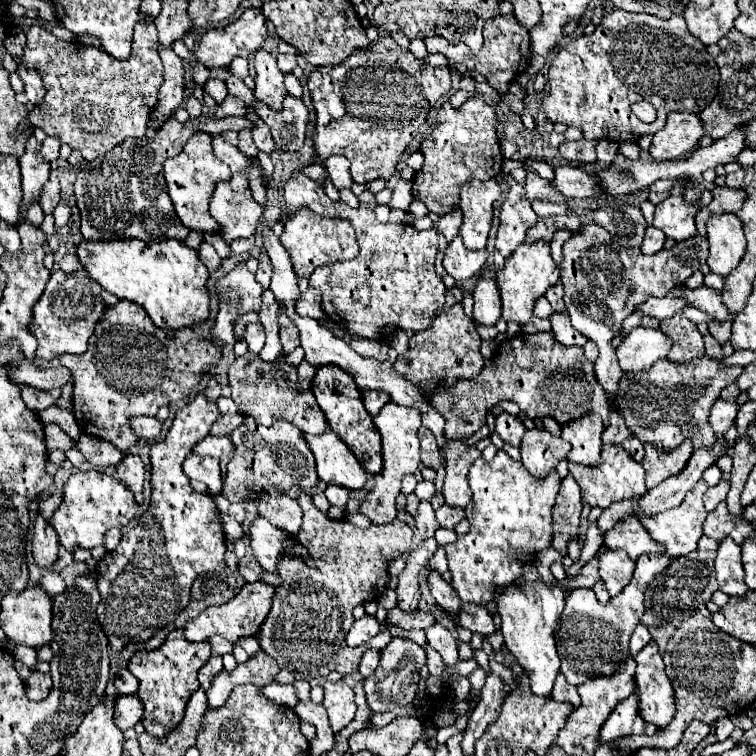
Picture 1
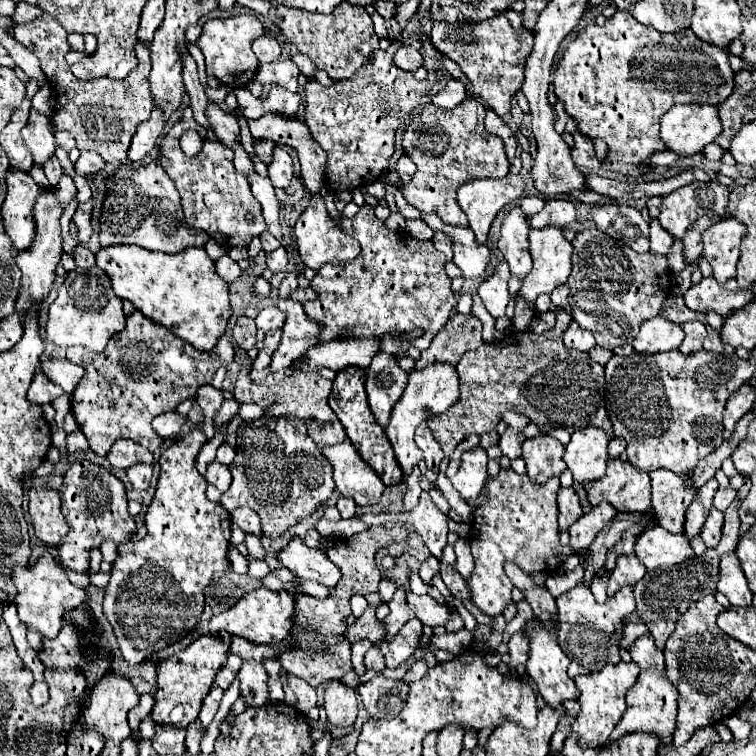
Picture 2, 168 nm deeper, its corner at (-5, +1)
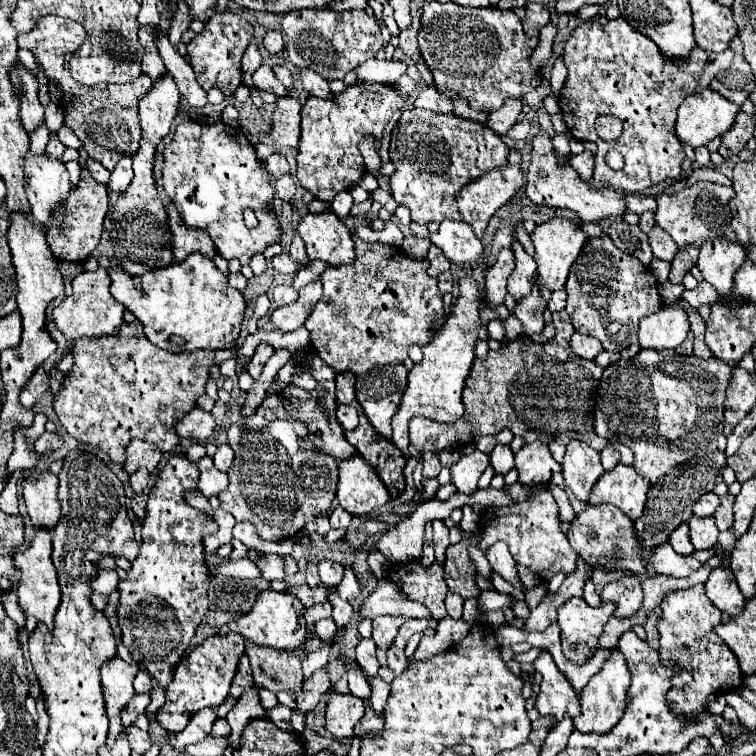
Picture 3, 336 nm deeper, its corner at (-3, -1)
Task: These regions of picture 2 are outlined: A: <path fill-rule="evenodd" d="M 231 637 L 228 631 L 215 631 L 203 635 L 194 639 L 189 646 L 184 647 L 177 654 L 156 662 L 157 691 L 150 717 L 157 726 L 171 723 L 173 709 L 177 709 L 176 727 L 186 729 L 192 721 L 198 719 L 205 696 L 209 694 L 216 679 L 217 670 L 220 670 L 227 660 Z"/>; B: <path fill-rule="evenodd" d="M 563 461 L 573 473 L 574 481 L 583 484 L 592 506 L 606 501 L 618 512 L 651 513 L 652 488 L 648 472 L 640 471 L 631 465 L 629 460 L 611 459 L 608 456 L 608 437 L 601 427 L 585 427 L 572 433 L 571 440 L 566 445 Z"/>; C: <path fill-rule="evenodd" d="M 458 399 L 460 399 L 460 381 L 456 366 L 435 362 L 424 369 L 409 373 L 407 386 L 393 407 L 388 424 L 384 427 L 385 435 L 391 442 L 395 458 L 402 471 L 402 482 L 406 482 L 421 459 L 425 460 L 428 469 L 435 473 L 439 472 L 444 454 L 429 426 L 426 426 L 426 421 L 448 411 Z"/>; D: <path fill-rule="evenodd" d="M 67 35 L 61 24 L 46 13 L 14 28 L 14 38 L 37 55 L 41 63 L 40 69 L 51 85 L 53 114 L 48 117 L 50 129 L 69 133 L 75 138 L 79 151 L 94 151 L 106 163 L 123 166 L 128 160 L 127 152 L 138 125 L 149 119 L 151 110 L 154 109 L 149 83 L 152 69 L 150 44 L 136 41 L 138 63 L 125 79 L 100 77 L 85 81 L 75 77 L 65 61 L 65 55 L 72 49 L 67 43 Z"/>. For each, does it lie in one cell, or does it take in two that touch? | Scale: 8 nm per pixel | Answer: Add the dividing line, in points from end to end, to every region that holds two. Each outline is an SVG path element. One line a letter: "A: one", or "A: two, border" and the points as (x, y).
A: one
B: two, border (609, 457), (605, 465), (604, 475), (591, 481), (586, 481), (583, 484)
C: two, border (425, 422), (414, 431), (413, 436), (414, 442), (424, 458)
D: one

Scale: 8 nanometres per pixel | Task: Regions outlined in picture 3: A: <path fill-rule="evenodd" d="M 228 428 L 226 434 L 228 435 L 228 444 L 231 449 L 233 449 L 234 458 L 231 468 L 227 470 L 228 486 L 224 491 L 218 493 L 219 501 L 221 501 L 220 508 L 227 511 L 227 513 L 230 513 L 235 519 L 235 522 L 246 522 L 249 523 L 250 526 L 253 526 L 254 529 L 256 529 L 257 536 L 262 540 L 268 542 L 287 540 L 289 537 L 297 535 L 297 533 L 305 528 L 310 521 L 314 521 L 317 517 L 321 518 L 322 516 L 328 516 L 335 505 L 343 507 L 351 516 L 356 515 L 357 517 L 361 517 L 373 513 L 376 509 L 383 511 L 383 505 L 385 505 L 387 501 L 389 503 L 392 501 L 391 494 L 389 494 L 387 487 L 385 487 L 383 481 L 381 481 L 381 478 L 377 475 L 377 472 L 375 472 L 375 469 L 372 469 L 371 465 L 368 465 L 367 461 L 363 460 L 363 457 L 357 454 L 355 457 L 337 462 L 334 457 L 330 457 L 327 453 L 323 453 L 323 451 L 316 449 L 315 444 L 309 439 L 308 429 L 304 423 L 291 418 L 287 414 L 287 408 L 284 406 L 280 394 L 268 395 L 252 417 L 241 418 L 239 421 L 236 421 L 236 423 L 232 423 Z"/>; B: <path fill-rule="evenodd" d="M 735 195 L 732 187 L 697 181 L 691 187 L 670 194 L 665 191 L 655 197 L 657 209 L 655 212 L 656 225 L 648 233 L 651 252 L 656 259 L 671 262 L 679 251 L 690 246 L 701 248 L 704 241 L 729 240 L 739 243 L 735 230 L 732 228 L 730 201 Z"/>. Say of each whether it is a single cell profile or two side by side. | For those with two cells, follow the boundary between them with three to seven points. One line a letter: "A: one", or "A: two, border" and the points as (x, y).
A: two, border (338, 462), (337, 483), (336, 504)
B: two, border (656, 225), (660, 226), (680, 247)

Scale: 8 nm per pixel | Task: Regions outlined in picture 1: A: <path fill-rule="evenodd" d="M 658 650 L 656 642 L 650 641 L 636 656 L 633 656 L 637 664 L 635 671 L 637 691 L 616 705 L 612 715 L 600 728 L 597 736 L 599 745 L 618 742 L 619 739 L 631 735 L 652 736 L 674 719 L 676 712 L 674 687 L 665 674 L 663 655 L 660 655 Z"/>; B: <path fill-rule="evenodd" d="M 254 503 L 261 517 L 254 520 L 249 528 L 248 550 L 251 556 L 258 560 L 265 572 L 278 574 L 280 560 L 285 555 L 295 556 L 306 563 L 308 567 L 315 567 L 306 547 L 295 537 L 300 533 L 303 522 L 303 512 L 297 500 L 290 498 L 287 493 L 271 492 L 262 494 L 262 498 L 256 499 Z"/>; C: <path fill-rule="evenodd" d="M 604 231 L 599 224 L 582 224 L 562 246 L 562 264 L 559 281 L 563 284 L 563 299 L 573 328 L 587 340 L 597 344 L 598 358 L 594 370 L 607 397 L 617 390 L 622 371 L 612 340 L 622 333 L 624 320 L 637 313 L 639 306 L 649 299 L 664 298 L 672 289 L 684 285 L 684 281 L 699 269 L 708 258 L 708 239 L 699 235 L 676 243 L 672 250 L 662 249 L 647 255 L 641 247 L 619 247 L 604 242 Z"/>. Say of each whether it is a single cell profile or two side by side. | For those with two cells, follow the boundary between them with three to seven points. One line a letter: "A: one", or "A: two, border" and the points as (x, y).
A: two, border (636, 692), (636, 711), (638, 715), (659, 728)
B: two, border (260, 517), (265, 517), (274, 525), (294, 535)
C: one

